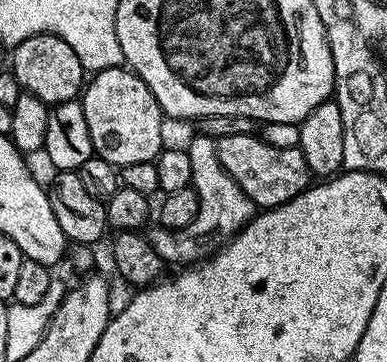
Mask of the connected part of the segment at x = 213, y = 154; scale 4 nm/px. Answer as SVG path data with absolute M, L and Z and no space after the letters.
M193 135L187 144L187 152L191 159L191 175L193 176L192 189L197 192L199 199L199 211L191 223L182 229L162 229L154 227L147 233L151 247L162 259L169 261L173 267L188 267L194 263L200 263L206 257L216 254L221 246L232 241L238 232L245 228L259 212L259 206L249 198L247 191L235 183L231 175L219 163L219 151L216 140L210 137Z

